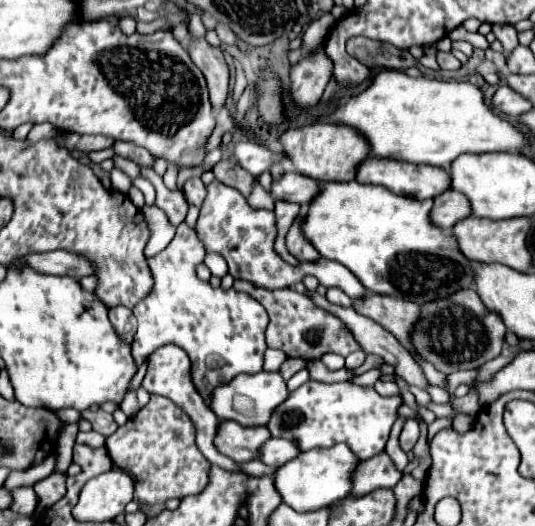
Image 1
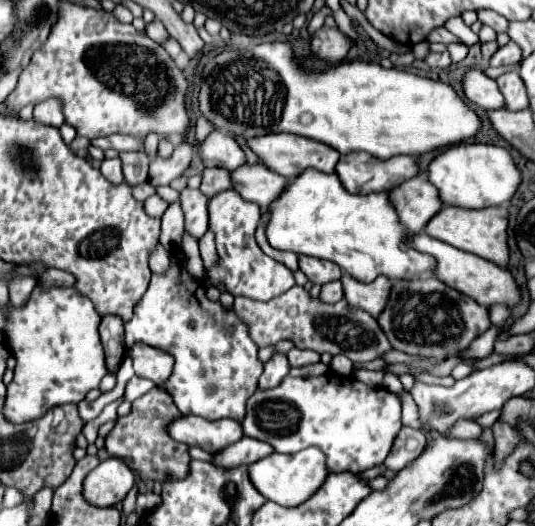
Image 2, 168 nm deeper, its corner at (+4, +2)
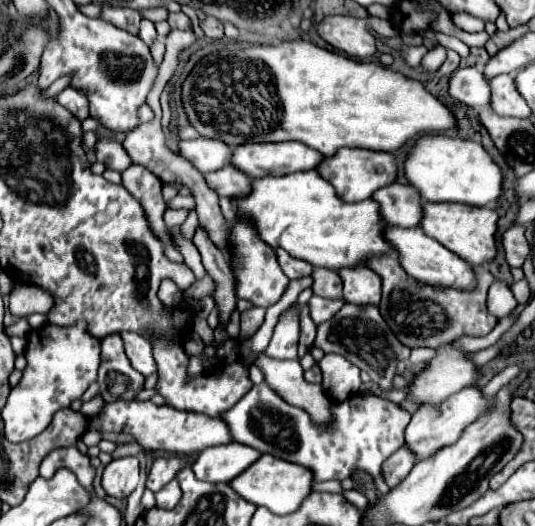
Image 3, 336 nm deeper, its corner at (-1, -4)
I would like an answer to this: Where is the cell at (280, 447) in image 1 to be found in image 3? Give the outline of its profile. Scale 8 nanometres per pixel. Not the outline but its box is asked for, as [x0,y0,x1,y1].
[192,441,262,483]

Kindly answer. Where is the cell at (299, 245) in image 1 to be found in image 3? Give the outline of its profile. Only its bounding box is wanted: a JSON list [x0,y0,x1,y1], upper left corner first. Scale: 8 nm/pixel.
[312,269,342,299]

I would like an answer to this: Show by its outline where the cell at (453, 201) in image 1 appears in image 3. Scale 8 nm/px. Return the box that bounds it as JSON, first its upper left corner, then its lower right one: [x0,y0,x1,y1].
[376,183,424,227]

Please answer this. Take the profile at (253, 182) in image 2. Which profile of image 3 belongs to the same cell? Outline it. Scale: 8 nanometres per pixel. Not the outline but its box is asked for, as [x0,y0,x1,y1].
[204,165,252,199]

